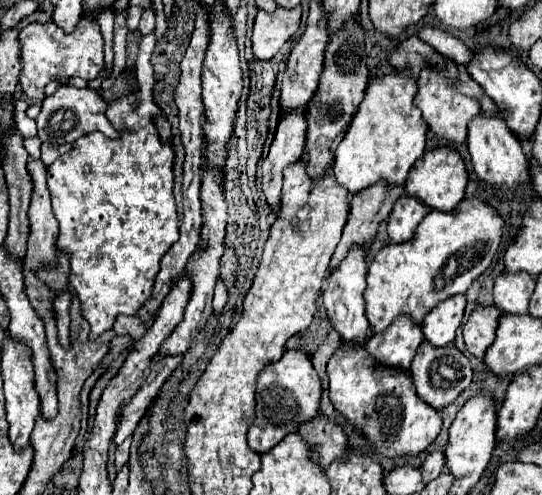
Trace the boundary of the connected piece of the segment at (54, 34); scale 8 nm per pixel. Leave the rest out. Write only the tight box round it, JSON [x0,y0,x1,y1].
[19,16,103,102]

